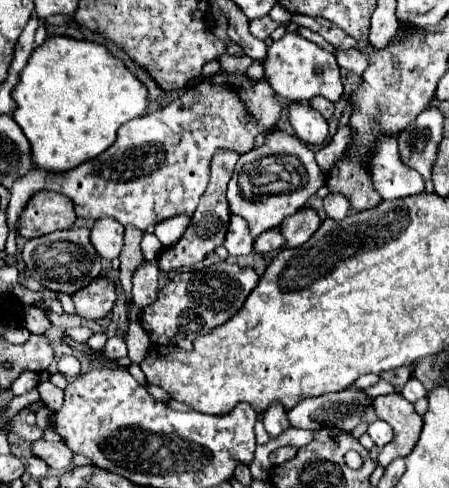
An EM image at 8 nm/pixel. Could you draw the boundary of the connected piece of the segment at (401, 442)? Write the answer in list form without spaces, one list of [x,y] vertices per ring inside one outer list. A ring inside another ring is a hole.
[[[402,394],[376,396],[372,408],[376,416],[384,418],[384,422],[388,422],[394,430],[394,440],[386,444],[378,454],[378,462],[386,468],[394,458],[410,454],[422,432],[422,418]]]

